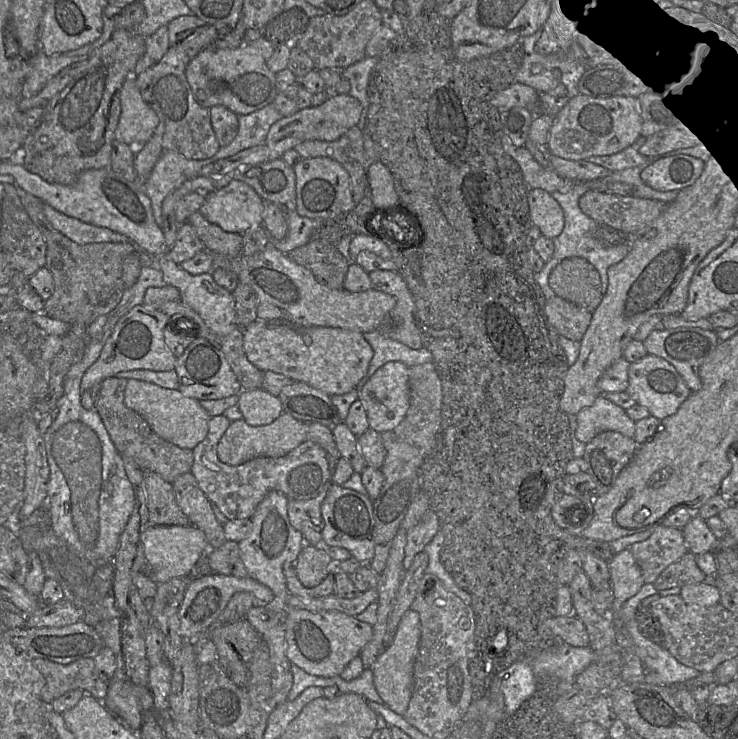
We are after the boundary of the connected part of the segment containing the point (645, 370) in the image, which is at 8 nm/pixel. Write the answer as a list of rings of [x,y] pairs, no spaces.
[[[651,354],[629,364],[625,391],[635,404],[647,409],[649,416],[659,420],[674,414],[691,393],[682,376],[669,362]]]

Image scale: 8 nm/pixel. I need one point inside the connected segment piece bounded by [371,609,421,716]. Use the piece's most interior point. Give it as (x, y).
(393, 670)

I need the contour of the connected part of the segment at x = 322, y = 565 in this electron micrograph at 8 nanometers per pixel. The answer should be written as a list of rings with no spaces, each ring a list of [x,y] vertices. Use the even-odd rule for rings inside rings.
[[[304,545],[295,561],[298,579],[306,588],[323,582],[333,569],[333,560],[324,546]]]

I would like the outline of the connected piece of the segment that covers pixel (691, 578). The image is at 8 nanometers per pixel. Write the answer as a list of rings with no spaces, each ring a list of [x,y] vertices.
[[[686,553],[682,558],[669,565],[653,583],[654,588],[660,592],[663,590],[680,587],[688,584],[703,583],[706,575],[696,563],[696,557],[692,553]]]

